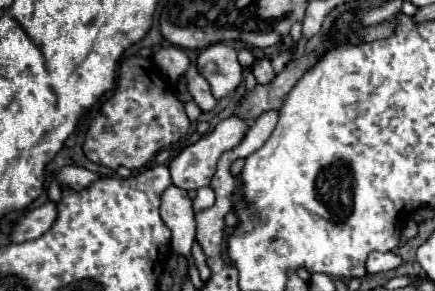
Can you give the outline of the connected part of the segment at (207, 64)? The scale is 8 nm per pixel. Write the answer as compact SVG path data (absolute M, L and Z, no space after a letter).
M210 44L204 48L196 58L196 68L208 80L216 98L234 92L242 80L242 66L238 64L236 50L226 44Z

